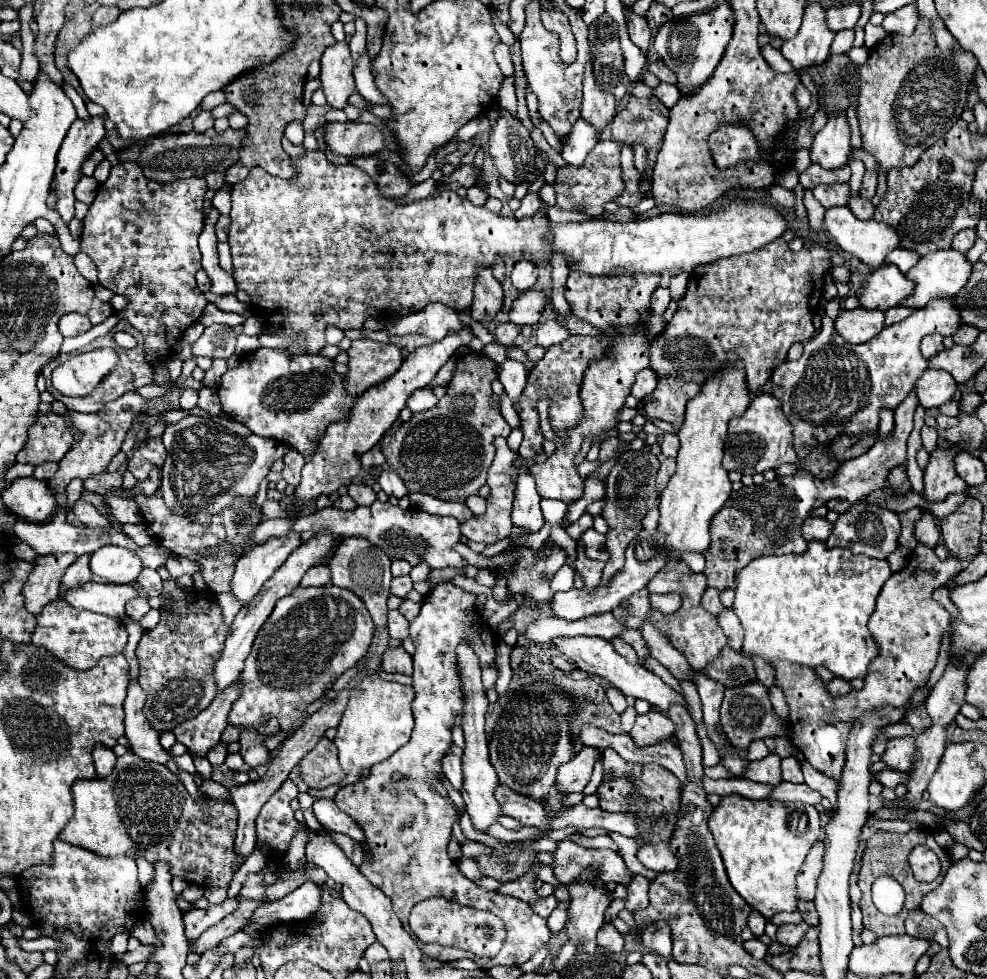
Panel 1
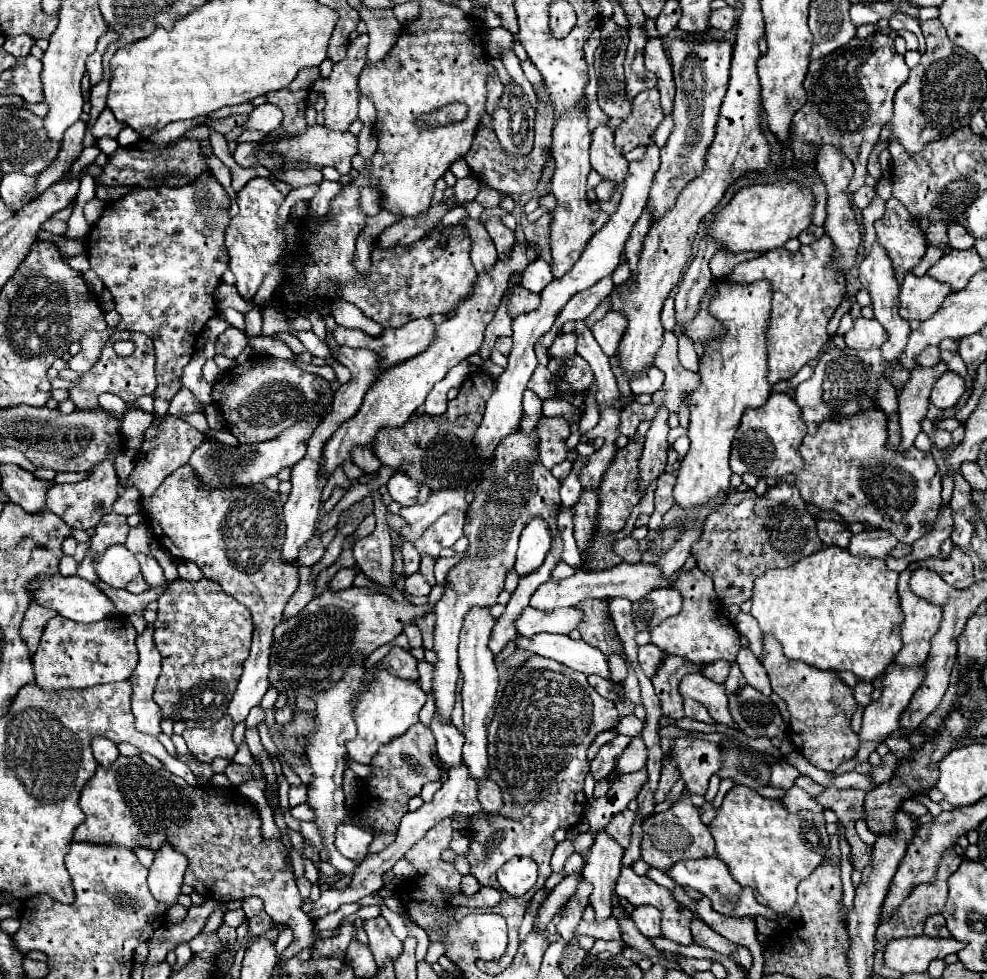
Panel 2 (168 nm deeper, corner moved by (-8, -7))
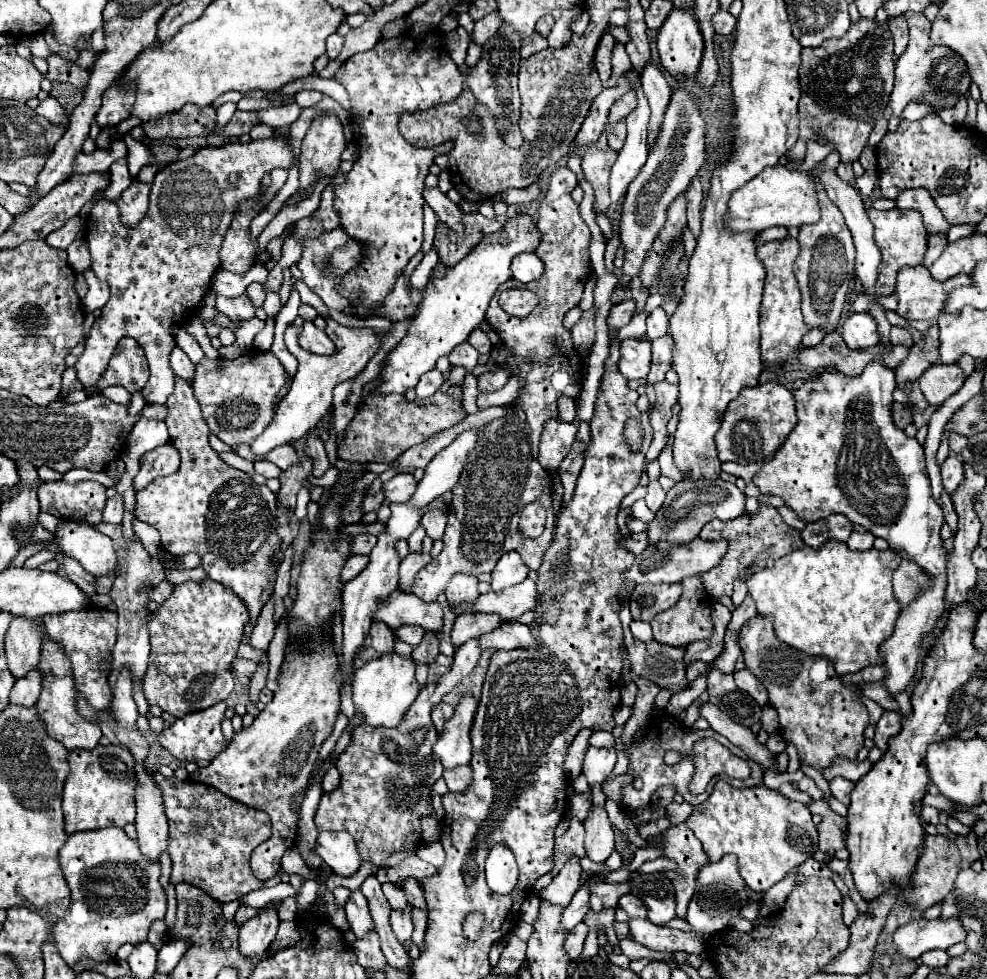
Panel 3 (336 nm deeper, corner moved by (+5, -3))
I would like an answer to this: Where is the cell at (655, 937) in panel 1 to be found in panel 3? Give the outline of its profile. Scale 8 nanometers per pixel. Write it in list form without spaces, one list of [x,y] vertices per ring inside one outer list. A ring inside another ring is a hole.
[[[650,873],[650,875],[634,875],[628,883],[632,887],[630,893],[644,903],[648,919],[654,925],[666,925],[670,919],[676,917],[674,887],[670,879],[666,879],[660,873]]]

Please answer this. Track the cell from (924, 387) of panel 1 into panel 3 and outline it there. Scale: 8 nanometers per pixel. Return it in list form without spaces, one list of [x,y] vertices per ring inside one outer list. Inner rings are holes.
[[[954,363],[952,365],[932,365],[920,375],[918,383],[924,393],[924,399],[930,405],[938,407],[962,387],[964,373]]]

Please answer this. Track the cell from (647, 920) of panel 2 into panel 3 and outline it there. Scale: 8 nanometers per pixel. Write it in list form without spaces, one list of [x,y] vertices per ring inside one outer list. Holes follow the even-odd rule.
[[[630,919],[628,927],[634,941],[654,951],[686,951],[698,955],[704,949],[700,935],[696,935],[694,931],[684,933],[670,927],[656,927],[648,919]]]

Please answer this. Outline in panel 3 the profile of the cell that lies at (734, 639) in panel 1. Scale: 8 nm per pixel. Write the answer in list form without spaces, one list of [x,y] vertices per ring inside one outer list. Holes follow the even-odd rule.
[[[748,669],[734,671],[734,679],[736,679],[736,685],[738,685],[740,689],[748,691],[760,705],[766,705],[766,703],[768,703],[766,687],[756,679],[756,675],[752,675],[752,671],[748,671]]]

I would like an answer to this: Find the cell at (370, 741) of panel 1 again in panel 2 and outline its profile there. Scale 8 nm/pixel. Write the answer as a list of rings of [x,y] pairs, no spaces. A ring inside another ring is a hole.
[[[383,669],[373,673],[373,681],[365,687],[363,695],[357,703],[357,737],[347,743],[349,757],[357,763],[367,763],[377,753],[381,745],[387,745],[393,737],[403,735],[411,725],[419,721],[419,711],[425,705],[427,695],[419,687],[417,681],[411,679],[397,679],[395,675],[385,673]]]

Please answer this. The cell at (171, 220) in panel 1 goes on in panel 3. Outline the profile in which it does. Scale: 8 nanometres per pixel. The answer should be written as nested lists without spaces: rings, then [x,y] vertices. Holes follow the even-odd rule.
[[[268,137],[260,141],[250,141],[246,145],[228,143],[224,147],[202,147],[196,155],[184,161],[174,161],[156,173],[150,185],[148,213],[138,225],[126,227],[120,221],[120,209],[114,201],[98,201],[92,207],[90,217],[86,219],[86,243],[92,255],[94,275],[110,285],[110,301],[102,307],[102,315],[94,321],[84,343],[84,353],[74,365],[78,379],[86,391],[92,391],[92,383],[96,383],[100,371],[104,371],[104,367],[108,365],[116,343],[122,337],[134,337],[146,351],[146,359],[150,365],[148,385],[140,393],[148,405],[166,403],[168,395],[174,391],[174,371],[168,357],[176,343],[170,331],[174,325],[190,321],[196,315],[200,301],[206,297],[212,285],[212,277],[220,267],[218,251],[224,239],[224,231],[228,231],[228,223],[232,221],[232,211],[236,209],[236,203],[240,199],[258,195],[258,185],[264,173],[270,173],[276,167],[290,169],[292,165],[298,165],[298,159],[294,157],[290,137]]]

